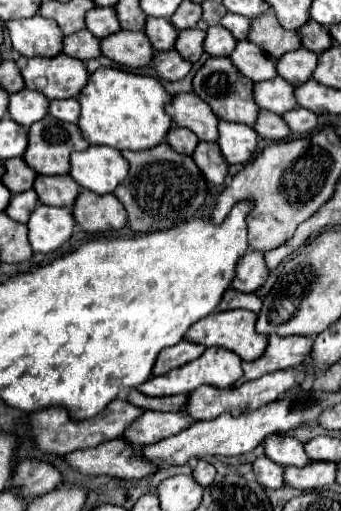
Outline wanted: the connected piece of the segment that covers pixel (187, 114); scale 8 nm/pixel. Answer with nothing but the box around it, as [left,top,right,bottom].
[166,93,218,141]

